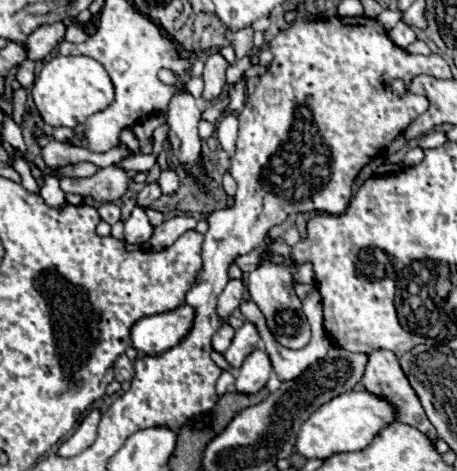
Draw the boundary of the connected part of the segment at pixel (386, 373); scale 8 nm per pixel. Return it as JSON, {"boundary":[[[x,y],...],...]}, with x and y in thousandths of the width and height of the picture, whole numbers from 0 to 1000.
{"boundary":[[[821,743],[821,747],[807,747],[803,756],[807,756],[807,764],[803,764],[799,798],[794,798],[799,824],[812,837],[825,837],[825,841],[851,849],[869,866],[869,875],[873,875],[873,896],[886,896],[895,904],[908,904],[926,921],[934,921],[943,934],[952,934],[956,930],[956,913],[947,909],[947,900],[939,900],[939,892],[930,883],[930,870],[921,866],[921,854],[912,849],[912,837],[904,832],[895,807],[886,807],[886,794],[877,790],[877,777],[873,777],[869,756],[860,747],[851,747],[851,743]]]}

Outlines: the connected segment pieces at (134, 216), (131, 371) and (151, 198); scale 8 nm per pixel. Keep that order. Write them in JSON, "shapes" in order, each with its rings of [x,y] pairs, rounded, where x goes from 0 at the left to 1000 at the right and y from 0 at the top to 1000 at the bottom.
{"shapes":[[[[295,437],[295,446],[287,450],[287,459],[274,467],[274,514],[278,518],[317,518],[330,501],[335,501],[335,480],[326,476],[317,446]]],[[[265,752],[260,760],[256,760],[256,769],[252,769],[252,807],[256,811],[274,811],[274,807],[291,807],[291,798],[295,798],[295,777],[291,777],[291,769],[274,756],[274,752]]],[[[344,386],[317,391],[317,395],[313,395],[313,403],[309,403],[309,408],[300,408],[300,433],[304,433],[304,437],[313,437],[313,442],[322,442],[322,437],[330,437],[348,416],[352,416],[352,399],[348,399],[348,391],[344,391]]]]}

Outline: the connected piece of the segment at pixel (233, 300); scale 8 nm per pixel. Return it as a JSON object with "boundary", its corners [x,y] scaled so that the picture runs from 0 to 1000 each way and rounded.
{"boundary":[[[501,594],[501,603],[492,607],[492,616],[484,620],[484,628],[479,628],[479,641],[475,641],[475,667],[479,667],[479,675],[497,675],[497,671],[505,671],[519,654],[523,654],[523,645],[527,645],[527,637],[532,637],[532,620],[536,620],[536,599],[532,594]]]}

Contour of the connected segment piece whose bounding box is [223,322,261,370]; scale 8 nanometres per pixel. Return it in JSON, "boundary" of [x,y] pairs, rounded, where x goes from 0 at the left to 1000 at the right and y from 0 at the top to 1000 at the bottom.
{"boundary":[[[536,684],[536,688],[514,705],[514,718],[510,718],[505,735],[501,735],[497,747],[488,752],[488,756],[497,760],[497,769],[510,777],[510,786],[527,781],[532,764],[536,764],[554,743],[567,739],[567,722],[571,722],[571,713],[567,713],[562,696],[558,696],[554,688],[545,688],[545,684]]]}

